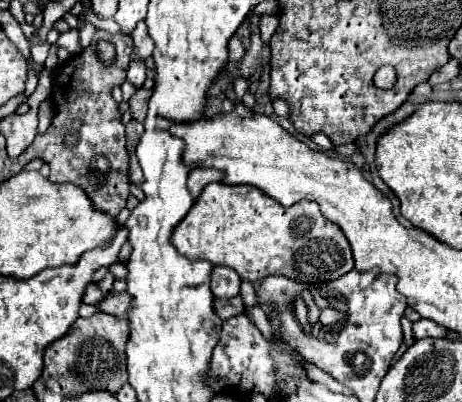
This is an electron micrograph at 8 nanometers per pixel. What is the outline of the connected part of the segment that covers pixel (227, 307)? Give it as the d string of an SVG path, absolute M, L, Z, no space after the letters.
M238 295L236 299L216 299L214 297L214 311L220 319L230 319L238 313L244 311L244 303L242 303L242 297Z

